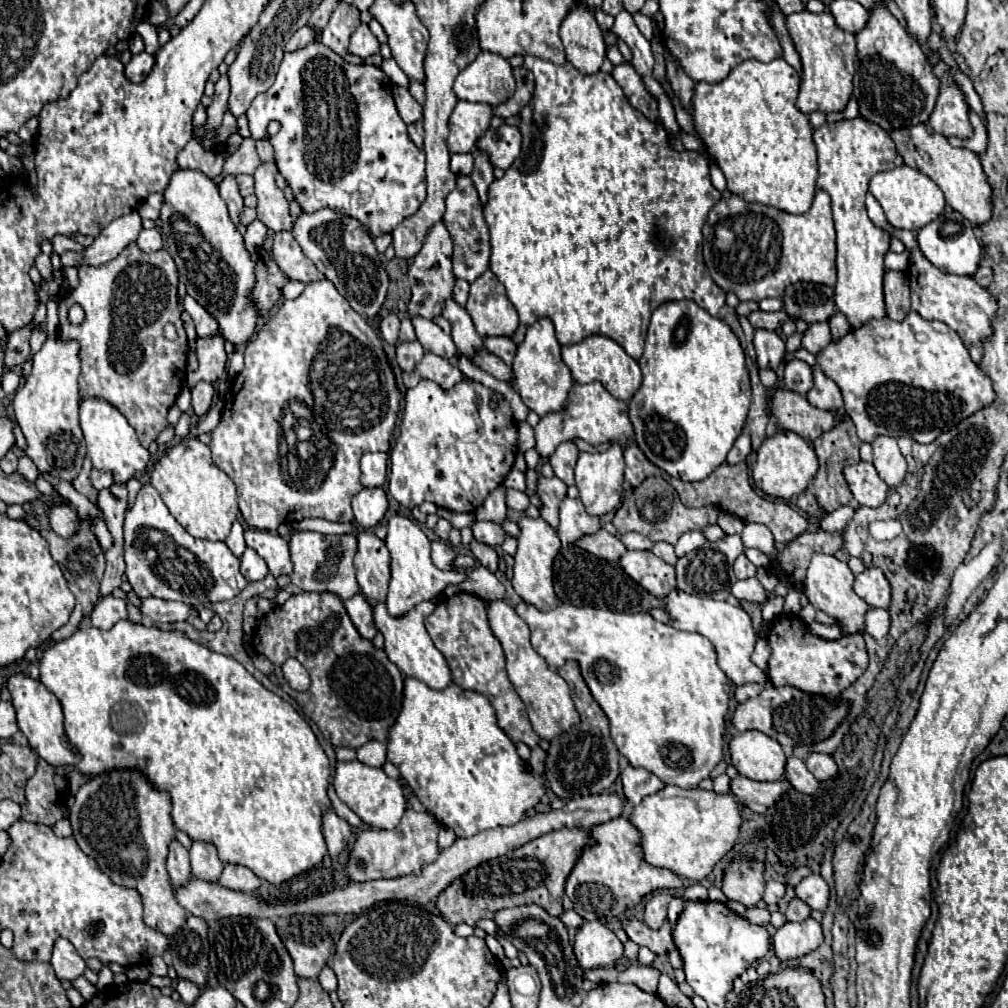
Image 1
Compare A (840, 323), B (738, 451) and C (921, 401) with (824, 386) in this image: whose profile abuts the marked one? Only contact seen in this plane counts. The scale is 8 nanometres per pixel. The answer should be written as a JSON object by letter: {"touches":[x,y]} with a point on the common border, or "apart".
{"A":"apart","B":"apart","C":{"touches":[833,382]}}

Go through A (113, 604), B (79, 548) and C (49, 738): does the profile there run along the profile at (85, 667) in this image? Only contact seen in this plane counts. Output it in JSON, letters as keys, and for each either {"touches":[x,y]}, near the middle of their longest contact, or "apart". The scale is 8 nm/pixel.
{"A":{"touches":[108,628]},"B":{"touches":[68,636]},"C":{"touches":[62,719]}}

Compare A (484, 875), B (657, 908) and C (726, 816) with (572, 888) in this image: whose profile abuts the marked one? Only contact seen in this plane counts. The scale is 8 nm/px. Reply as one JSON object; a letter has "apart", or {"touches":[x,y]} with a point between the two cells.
{"A":{"touches":[576,858]},"B":{"touches":[663,889]},"C":{"touches":[642,854]}}

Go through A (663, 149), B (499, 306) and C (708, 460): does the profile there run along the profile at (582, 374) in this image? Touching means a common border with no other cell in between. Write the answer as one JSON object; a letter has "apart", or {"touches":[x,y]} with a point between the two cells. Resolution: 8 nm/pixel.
{"A":{"touches":[603,336]},"B":"apart","C":{"touches":[641,381]}}

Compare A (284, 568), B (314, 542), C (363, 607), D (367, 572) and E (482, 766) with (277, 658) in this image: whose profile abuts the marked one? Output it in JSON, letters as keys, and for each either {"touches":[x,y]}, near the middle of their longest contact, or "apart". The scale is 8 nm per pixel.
{"A":"apart","B":{"touches":[322,592]},"C":{"touches":[354,624]},"D":"apart","E":{"touches":[399,709]}}

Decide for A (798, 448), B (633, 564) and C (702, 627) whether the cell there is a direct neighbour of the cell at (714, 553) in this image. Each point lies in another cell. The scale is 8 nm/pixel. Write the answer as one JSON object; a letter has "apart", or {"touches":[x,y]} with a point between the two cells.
{"A":"apart","B":{"touches":[675,576]},"C":{"touches":[701,596]}}

